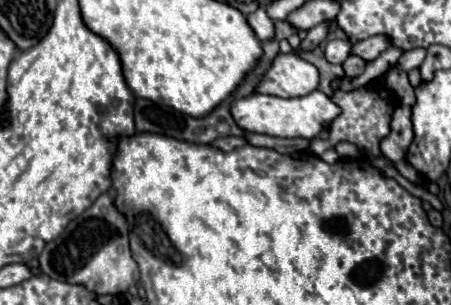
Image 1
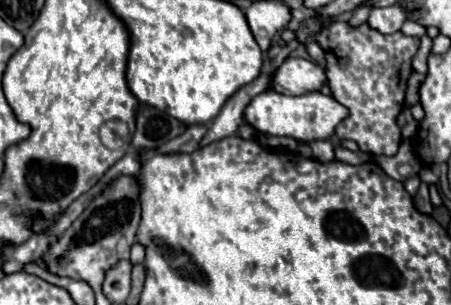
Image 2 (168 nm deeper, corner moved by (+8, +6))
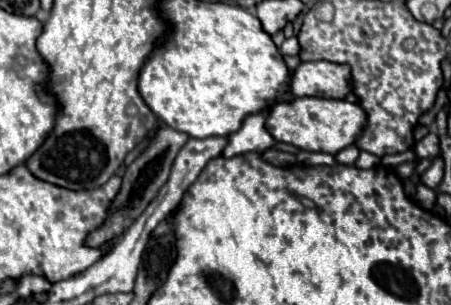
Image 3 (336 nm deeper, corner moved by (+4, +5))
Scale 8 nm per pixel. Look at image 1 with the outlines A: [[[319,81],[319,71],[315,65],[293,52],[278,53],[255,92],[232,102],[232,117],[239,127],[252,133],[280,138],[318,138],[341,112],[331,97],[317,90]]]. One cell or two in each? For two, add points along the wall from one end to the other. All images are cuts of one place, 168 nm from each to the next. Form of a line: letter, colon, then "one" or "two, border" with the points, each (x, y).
A: two, border (316, 90), (314, 89), (307, 94), (294, 97), (255, 92)

